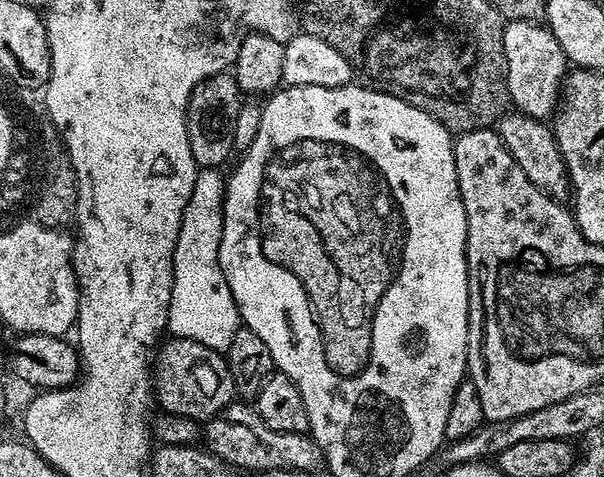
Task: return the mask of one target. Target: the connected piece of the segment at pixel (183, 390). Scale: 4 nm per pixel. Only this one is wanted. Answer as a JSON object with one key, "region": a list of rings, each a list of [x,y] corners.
{"region":[[[170,337],[162,341],[151,369],[155,383],[155,402],[166,414],[208,420],[216,418],[235,401],[226,355],[195,340]]]}

